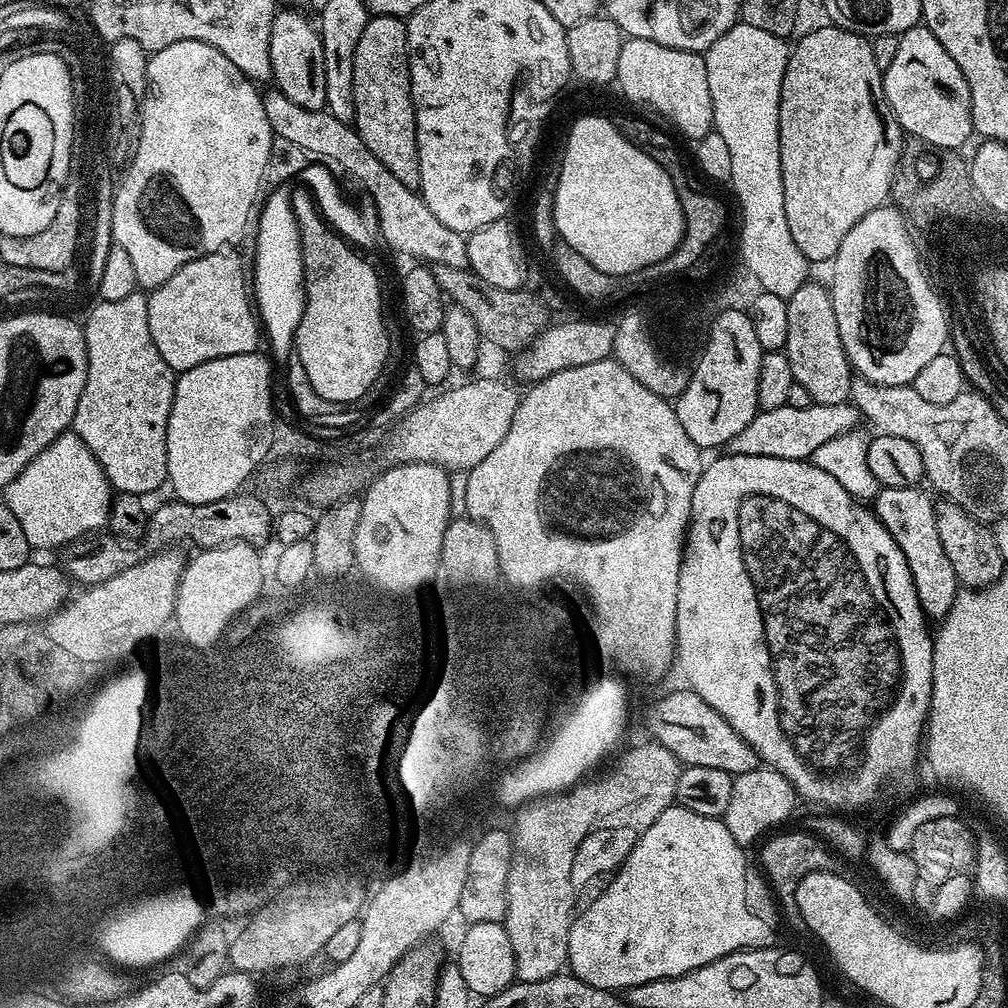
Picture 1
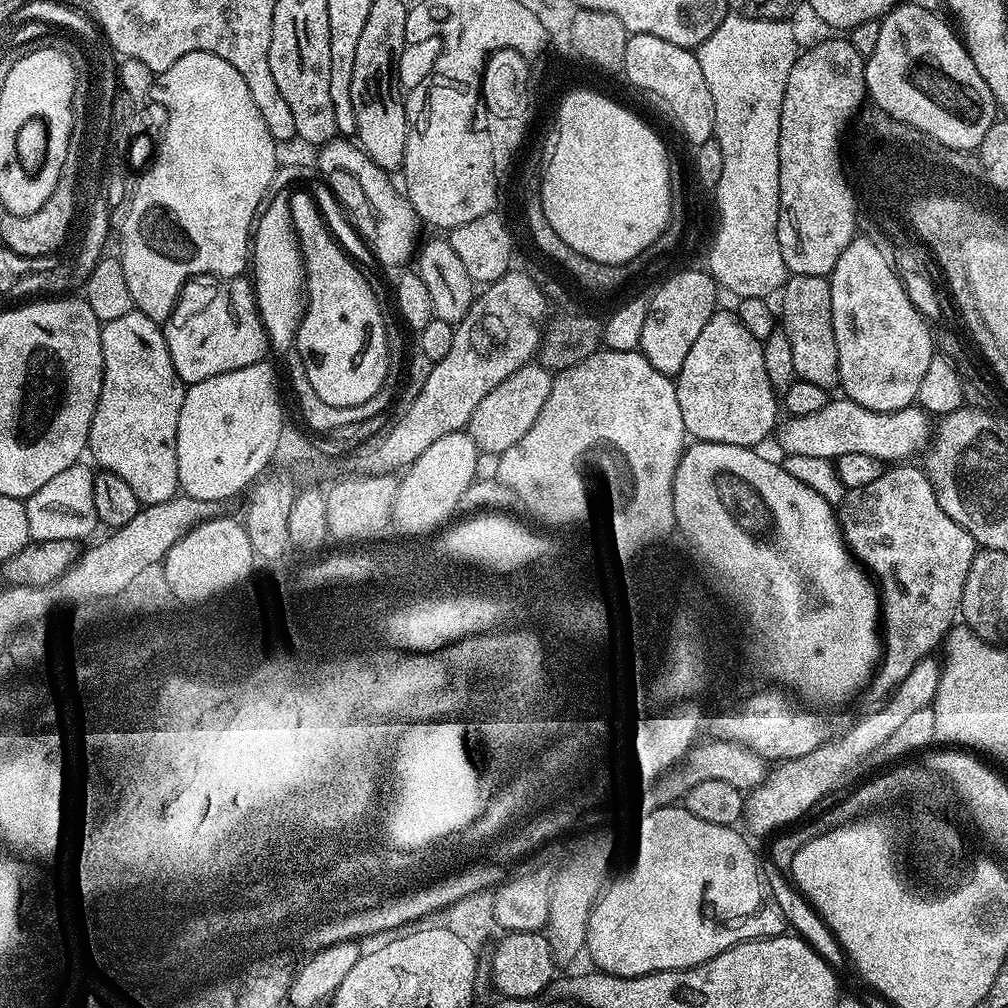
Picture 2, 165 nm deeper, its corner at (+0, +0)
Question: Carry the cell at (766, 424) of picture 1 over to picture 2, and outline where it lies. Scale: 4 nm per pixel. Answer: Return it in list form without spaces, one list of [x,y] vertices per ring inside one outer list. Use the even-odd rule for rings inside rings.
[[[848,397],[831,399],[821,410],[812,414],[791,417],[779,425],[776,436],[784,452],[789,455],[812,456],[837,460],[846,454],[866,454],[890,464],[924,449],[932,438],[932,420],[924,409],[911,404],[896,412],[878,412],[858,406]]]

